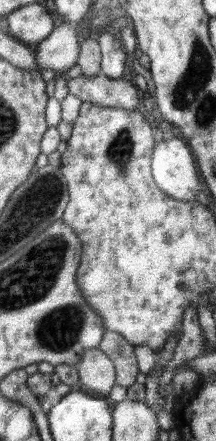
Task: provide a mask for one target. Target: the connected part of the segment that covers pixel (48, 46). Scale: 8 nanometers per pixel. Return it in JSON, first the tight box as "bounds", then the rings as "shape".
{"bounds":[33,22,80,76],"shape":[[[68,22],[58,25],[44,41],[33,46],[38,69],[47,76],[68,71],[77,64],[80,39],[78,29]]]}

